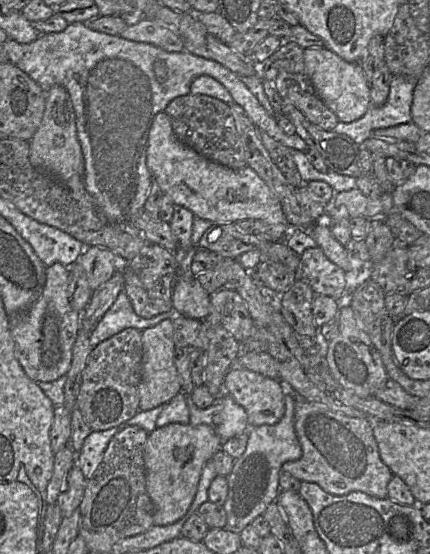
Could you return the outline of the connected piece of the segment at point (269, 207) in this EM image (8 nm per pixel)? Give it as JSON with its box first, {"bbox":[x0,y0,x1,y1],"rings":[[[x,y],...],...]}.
{"bbox":[147,111,291,241],"rings":[[[165,111],[154,117],[149,131],[147,166],[164,194],[198,218],[228,224],[247,219],[261,220],[268,225],[268,235],[257,237],[270,241],[282,241],[291,226],[279,200],[254,170],[248,166],[232,169],[199,154],[176,137]]]}

